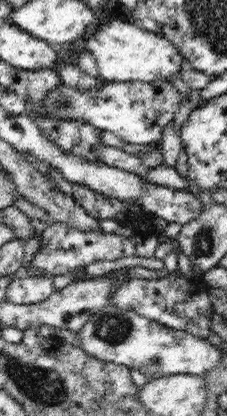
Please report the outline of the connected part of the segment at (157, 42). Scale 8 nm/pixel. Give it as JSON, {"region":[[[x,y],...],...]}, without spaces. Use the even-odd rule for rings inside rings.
{"region":[[[113,20],[109,24],[101,25],[96,33],[89,37],[86,50],[97,60],[101,79],[124,82],[153,81],[171,82],[173,79],[183,80],[183,69],[190,66],[177,47],[163,35],[145,31],[128,20]]]}

